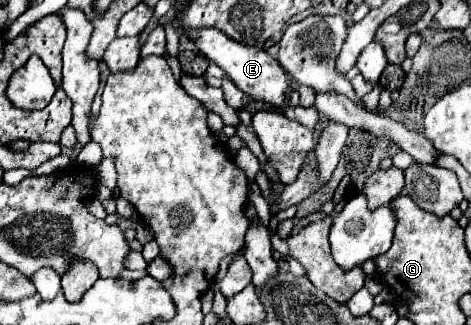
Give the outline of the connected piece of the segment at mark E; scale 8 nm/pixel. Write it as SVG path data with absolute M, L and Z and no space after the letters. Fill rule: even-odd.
M199 28L199 30L189 30L185 32L185 36L195 42L197 50L203 52L209 60L213 60L221 70L227 72L227 76L233 80L233 84L243 90L247 96L251 96L253 100L265 102L273 108L279 108L285 100L285 92L289 88L289 80L283 72L283 68L279 66L279 62L269 56L263 48L257 46L247 46L241 42L231 40L229 36L225 36L221 30L217 28Z

